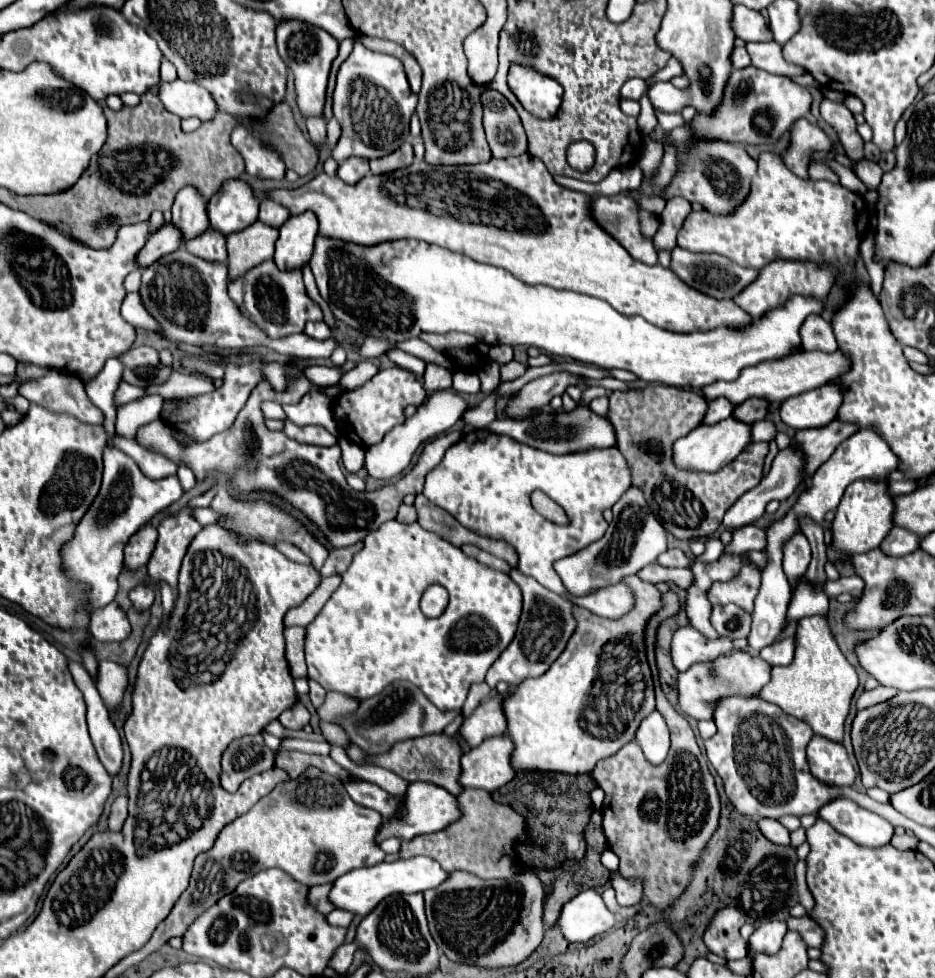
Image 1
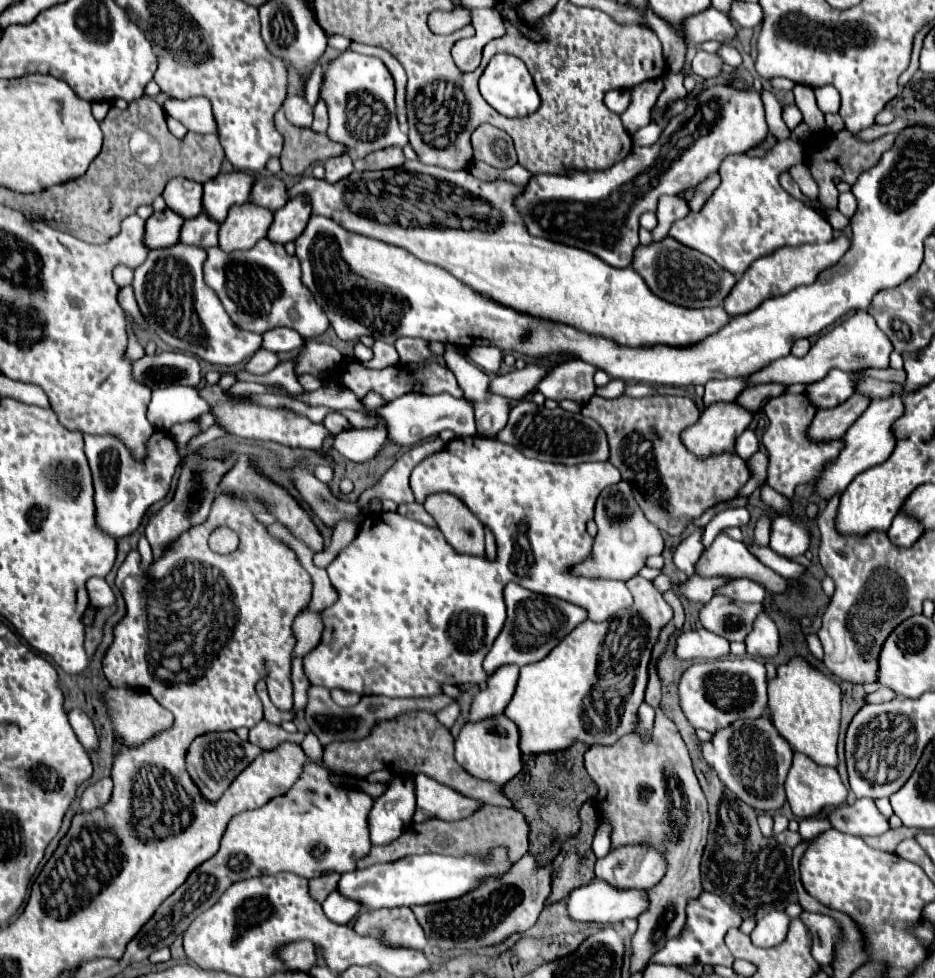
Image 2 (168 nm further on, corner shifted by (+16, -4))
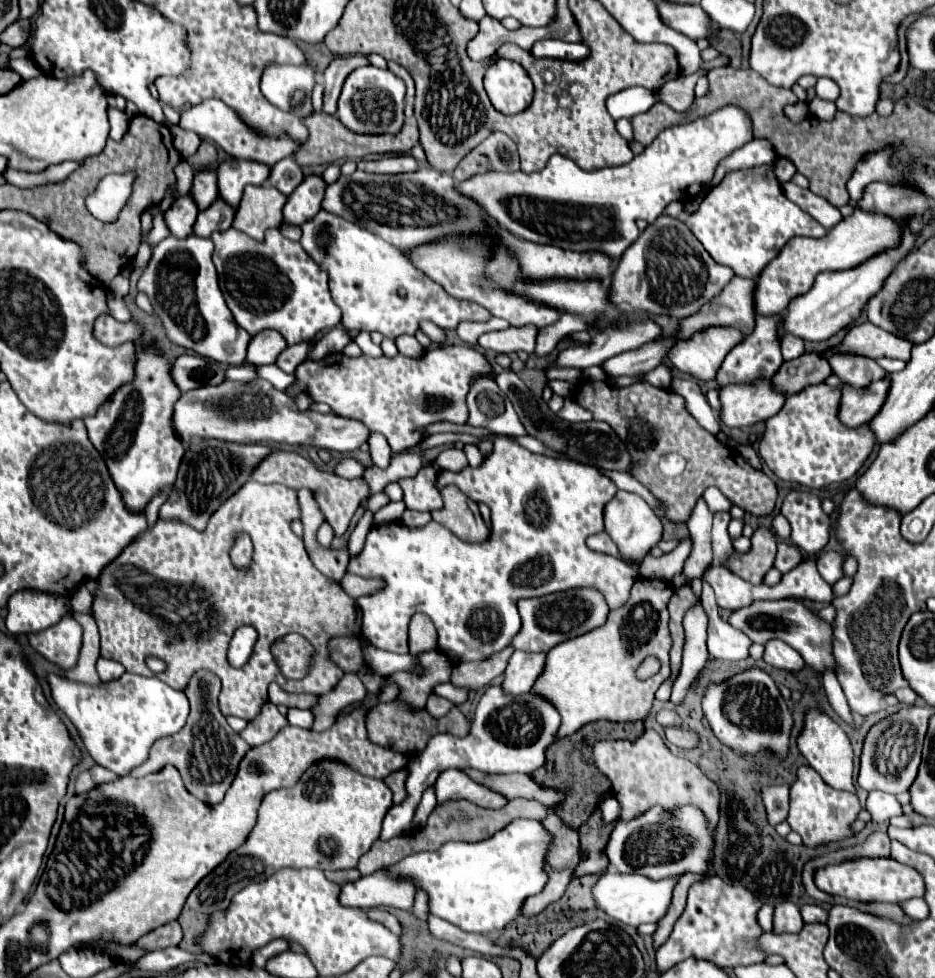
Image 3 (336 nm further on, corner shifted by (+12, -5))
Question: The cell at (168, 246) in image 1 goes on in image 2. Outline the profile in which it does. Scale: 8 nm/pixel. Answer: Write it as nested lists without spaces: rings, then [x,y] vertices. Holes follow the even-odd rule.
[[[156,211],[148,221],[146,221],[146,245],[148,249],[162,249],[168,245],[176,245],[180,241],[180,227],[184,219],[172,211]]]

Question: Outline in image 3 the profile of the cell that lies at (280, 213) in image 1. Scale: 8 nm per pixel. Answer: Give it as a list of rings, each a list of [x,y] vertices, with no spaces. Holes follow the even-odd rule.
[[[290,156],[290,158],[280,160],[276,166],[272,166],[268,184],[274,186],[276,190],[280,190],[284,196],[290,196],[290,194],[294,192],[294,188],[296,188],[302,180],[304,180],[302,170],[300,170],[300,166],[296,164],[296,160]]]

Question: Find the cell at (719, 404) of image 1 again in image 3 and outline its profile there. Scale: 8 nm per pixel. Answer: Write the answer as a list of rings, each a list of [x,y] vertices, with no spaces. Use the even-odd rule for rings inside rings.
[[[756,316],[756,326],[752,334],[748,334],[738,346],[732,348],[732,352],[724,358],[720,370],[716,372],[716,382],[720,388],[728,384],[748,384],[756,382],[760,378],[772,378],[774,372],[780,368],[782,354],[780,354],[780,342],[778,342],[778,328],[780,318],[778,316]]]

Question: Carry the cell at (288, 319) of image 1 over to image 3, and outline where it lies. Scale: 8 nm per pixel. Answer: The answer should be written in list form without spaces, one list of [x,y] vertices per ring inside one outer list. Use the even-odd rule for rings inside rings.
[[[234,228],[212,234],[212,242],[214,242],[214,266],[220,278],[220,290],[238,326],[242,326],[252,336],[258,334],[260,330],[272,328],[284,334],[286,342],[292,346],[292,344],[312,340],[318,332],[330,330],[332,326],[340,324],[340,308],[336,308],[336,304],[330,298],[328,276],[324,274],[324,270],[316,266],[316,262],[312,262],[312,258],[308,258],[300,242],[290,242],[288,238],[282,236],[278,228],[270,228],[262,244]]]

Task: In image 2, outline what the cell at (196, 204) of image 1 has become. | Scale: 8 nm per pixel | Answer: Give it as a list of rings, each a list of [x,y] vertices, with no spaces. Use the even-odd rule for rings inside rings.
[[[174,177],[164,189],[164,199],[170,209],[176,209],[184,219],[198,217],[202,209],[202,185],[184,177]]]

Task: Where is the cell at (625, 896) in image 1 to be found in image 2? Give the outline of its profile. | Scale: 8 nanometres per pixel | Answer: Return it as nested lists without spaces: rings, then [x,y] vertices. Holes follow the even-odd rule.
[[[648,843],[622,845],[610,849],[606,857],[596,859],[596,877],[626,889],[650,889],[664,877],[664,873],[664,851],[658,851]]]

